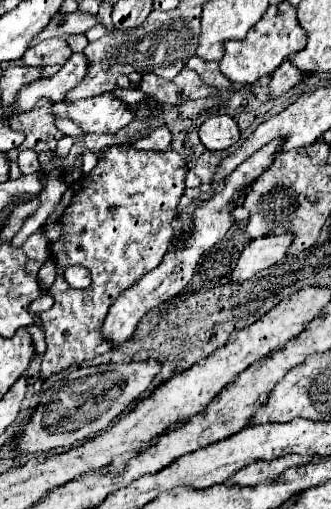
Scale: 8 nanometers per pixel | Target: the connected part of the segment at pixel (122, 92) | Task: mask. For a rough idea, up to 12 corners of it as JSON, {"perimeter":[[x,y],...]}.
{"perimeter":[[120,89],[113,94],[127,104],[147,100],[140,89]]}

